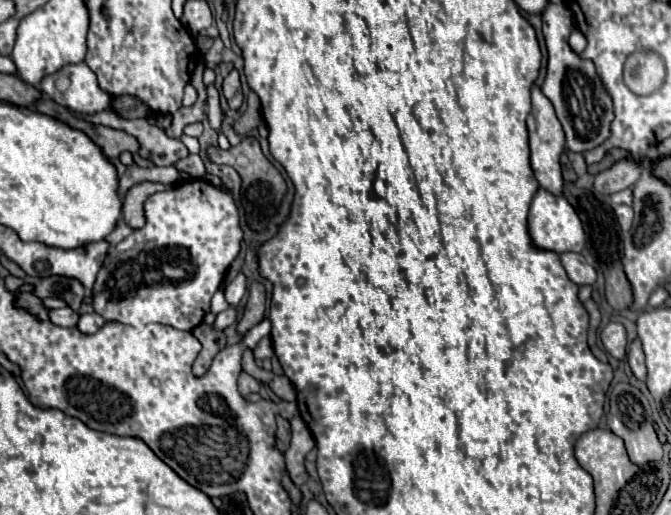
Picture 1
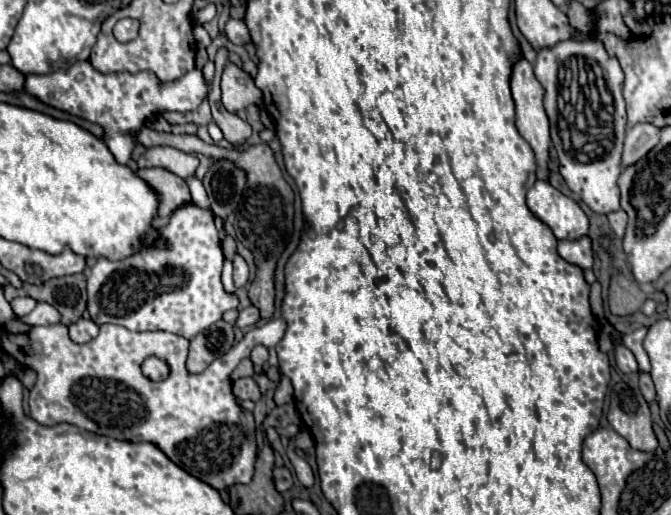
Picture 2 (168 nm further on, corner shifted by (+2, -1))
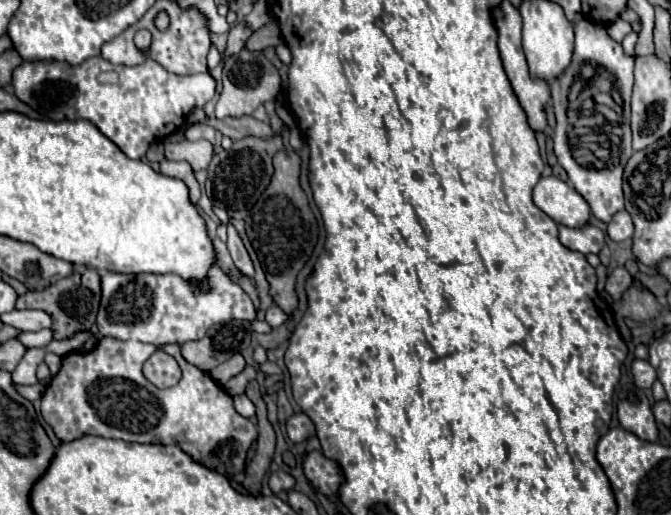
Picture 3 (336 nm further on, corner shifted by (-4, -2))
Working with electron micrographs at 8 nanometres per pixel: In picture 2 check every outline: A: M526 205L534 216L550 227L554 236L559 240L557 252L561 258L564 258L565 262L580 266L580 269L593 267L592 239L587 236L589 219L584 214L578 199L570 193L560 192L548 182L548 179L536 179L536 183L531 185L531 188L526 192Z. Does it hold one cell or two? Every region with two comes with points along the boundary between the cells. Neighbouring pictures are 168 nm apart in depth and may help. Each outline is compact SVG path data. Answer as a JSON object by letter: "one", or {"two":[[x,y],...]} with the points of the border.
{"A":{"two":[[586,235],[584,234],[573,239],[561,239],[559,241]]}}

